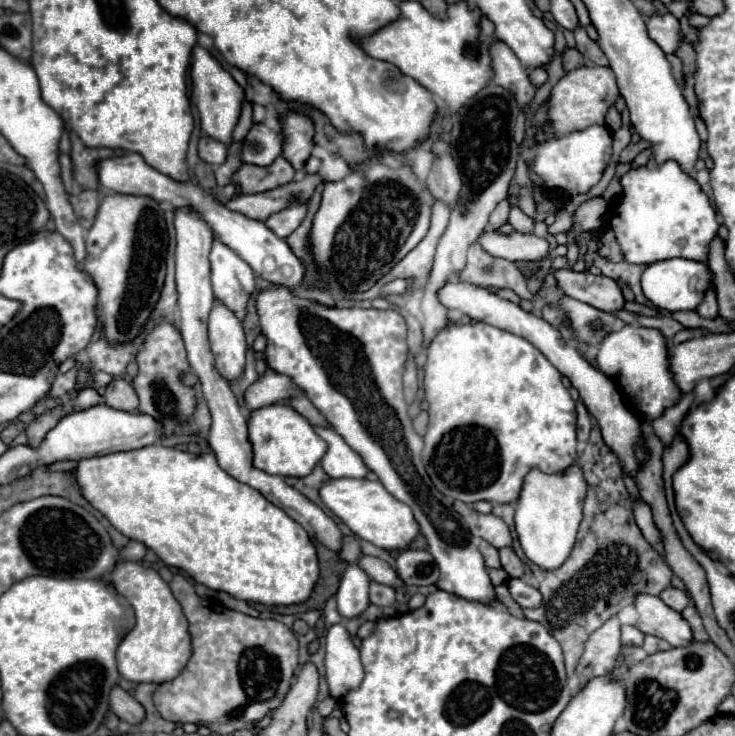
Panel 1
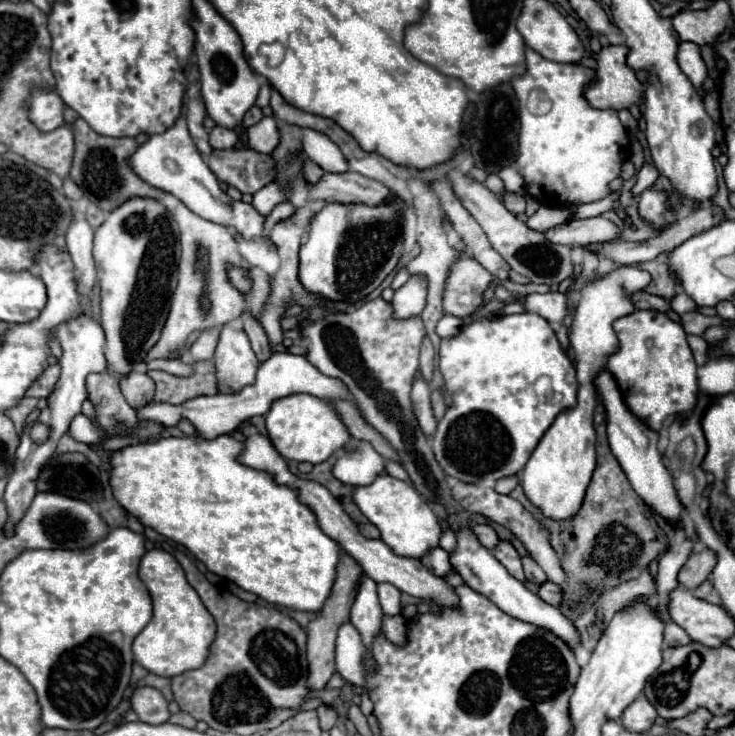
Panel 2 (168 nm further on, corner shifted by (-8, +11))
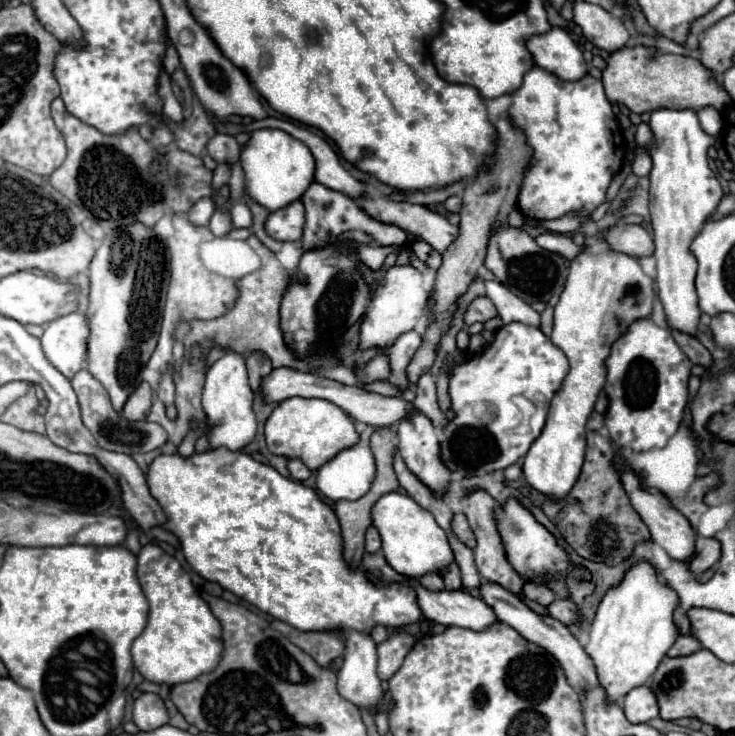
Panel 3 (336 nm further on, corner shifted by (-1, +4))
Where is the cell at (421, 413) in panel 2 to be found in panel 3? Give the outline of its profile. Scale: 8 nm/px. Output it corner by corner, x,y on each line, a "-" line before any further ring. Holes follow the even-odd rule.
412,406
412,414
398,424
398,440
398,452
404,458
408,470
414,472
436,494
442,494
442,488
446,488
446,484
450,482
450,472
446,472
442,460
438,460
438,430
432,420

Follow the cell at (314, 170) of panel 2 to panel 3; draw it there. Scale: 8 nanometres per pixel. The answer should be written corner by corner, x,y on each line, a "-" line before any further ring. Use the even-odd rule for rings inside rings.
312,182
300,200
306,208
306,228
304,228
304,236
302,236
302,244
306,250
316,248
316,246
324,246
324,244
332,242
338,234
354,232
354,230
360,230
368,236
374,236
376,244
380,244
380,246
390,246
390,244
404,246
404,244
408,244
408,234
402,228
388,226
388,224
382,224
382,222
366,216
366,212
362,212
362,208
352,198
348,198
342,192
334,192
318,182

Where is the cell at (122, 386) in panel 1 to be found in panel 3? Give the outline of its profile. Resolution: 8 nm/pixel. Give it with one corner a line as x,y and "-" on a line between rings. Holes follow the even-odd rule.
142,382
126,400
124,408
122,408
122,416
126,416
126,420
146,420
150,406
152,406
152,388
148,382

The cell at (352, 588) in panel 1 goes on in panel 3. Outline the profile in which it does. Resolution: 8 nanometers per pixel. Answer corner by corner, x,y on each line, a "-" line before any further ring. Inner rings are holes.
366,632
346,634
344,664
338,672
338,692
356,706
378,706
382,698
380,678
376,676
376,644

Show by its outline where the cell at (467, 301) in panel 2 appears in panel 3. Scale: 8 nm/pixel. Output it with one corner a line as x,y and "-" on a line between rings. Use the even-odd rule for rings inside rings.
478,296
468,304
468,308
464,312
464,324
472,326
474,322
486,322
494,316
496,316
496,308
490,302
490,298
488,296

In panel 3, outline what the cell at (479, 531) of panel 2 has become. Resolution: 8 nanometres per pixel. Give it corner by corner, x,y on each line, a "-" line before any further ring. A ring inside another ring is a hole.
456,514
456,516
454,516
454,520
452,520
452,530
454,530
454,534
456,534
468,548
476,548
476,536
474,536
474,532
472,532
472,528
470,528
470,524
468,524
468,520
466,520
464,514

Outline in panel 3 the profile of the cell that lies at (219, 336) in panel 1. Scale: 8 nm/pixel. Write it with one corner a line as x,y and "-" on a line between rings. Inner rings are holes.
228,350
226,354
222,354
222,358
218,358
206,370
206,386
204,386
204,394
202,394
204,412
210,420
210,424
214,424
214,428
210,428
210,436
208,436
212,448
226,446
228,450
240,450
252,442
252,438
256,434
256,418
252,412
252,402
254,402
254,392
248,384
244,358
240,354

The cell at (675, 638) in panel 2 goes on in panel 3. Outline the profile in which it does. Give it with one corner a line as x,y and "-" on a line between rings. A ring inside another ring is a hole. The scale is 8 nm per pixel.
680,634
678,638
676,638
676,642
672,644
672,648
668,650
668,656
688,656
688,654
692,654
692,652
696,652
700,648
700,644
698,644
698,640
694,640
692,636
684,636
684,634

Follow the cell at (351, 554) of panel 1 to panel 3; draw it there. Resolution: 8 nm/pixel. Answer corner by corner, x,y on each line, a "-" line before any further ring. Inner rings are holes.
370,526
368,530
366,530
366,552
368,554
376,554
378,550
380,550
380,534
378,534
378,530
374,528
374,526

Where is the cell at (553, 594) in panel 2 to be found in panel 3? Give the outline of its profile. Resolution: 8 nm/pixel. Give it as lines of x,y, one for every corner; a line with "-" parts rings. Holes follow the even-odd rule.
554,600
550,606
548,606
548,614
560,622
564,622
566,626
568,624
576,624
578,622
578,614
576,614
576,604
572,600

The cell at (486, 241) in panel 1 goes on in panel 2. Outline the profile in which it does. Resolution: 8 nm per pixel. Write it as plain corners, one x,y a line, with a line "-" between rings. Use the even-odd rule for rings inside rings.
605,217
571,219
563,225
557,225
555,229
545,231
545,237
551,243
561,243
561,245
573,249
573,247
583,247
589,243
613,241
619,237
619,227

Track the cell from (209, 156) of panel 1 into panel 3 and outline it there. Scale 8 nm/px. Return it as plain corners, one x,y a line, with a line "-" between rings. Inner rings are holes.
220,132
210,138
206,150
216,162
234,164
234,160
238,160
238,156
240,156
240,146
238,146
236,138
228,136
228,134
220,134

